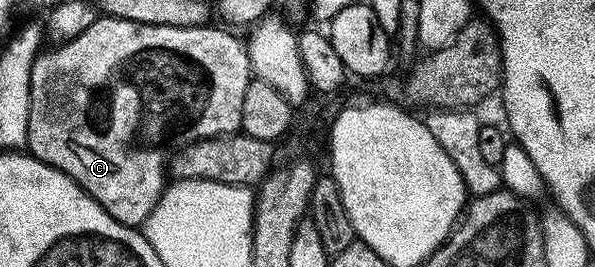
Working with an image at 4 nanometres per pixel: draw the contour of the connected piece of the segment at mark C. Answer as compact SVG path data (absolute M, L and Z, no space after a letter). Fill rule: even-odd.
M103 17L98 23L85 29L85 33L81 33L81 37L51 49L55 51L44 50L36 58L31 70L31 108L29 109L29 133L27 134L26 150L45 165L68 175L90 199L97 201L97 205L101 205L101 209L105 209L105 213L109 213L109 217L113 217L113 221L126 227L142 228L159 203L163 192L169 186L169 155L159 151L159 146L162 143L169 142L174 135L187 135L190 131L192 135L190 138L198 141L238 135L243 130L245 93L253 81L250 55L247 52L248 44L235 36L238 34L227 29L218 31L213 26L155 27L153 24L131 23L128 20Z

